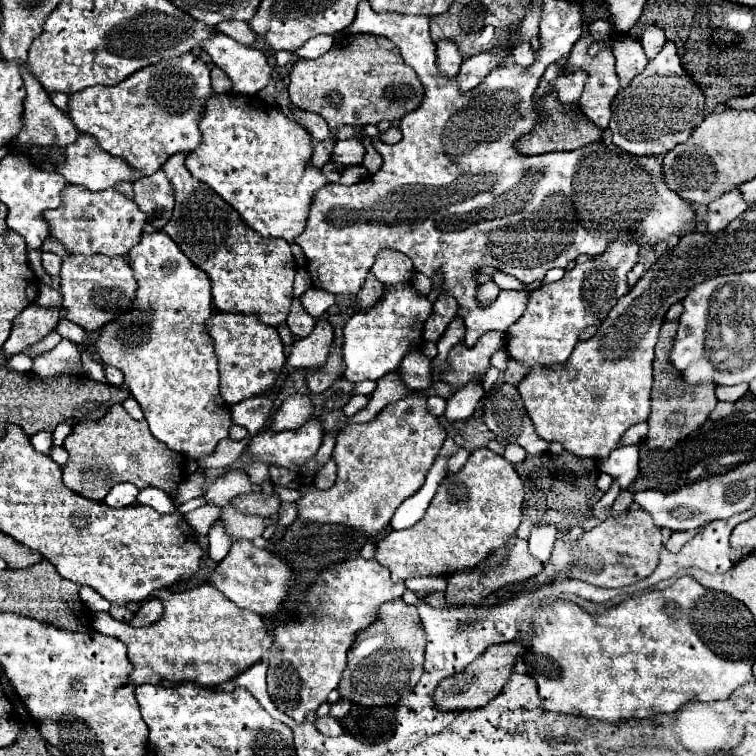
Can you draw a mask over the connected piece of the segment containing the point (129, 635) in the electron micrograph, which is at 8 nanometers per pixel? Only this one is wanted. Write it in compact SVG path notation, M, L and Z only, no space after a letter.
M202 584L184 592L158 590L154 596L164 600L164 614L150 626L134 628L114 620L106 612L96 612L92 622L94 630L118 638L128 646L128 658L134 666L130 682L134 686L162 682L192 682L204 688L218 686L256 664L272 646L272 636L262 618L250 610L238 608L214 586Z

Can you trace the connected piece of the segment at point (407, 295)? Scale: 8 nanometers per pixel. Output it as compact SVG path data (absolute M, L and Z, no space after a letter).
M396 284L396 286L388 286L382 300L374 306L368 308L366 312L358 312L352 318L348 318L346 322L346 332L344 332L344 378L348 382L362 382L362 380L380 380L384 374L392 372L398 368L398 364L402 362L402 358L410 352L412 342L422 340L422 322L426 322L426 318L432 314L432 302L426 296L420 296L412 290L410 284Z

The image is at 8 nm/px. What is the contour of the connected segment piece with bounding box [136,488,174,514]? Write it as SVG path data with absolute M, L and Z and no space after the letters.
M154 488L154 490L140 490L136 502L138 502L138 504L146 504L146 506L156 508L160 514L174 512L172 500L170 500L164 492L160 492L160 490L156 490L156 488Z

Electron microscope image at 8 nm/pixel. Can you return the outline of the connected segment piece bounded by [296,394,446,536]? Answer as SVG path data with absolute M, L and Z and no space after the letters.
M410 394L390 406L386 406L372 422L366 424L350 424L336 436L336 446L332 452L332 458L338 466L338 478L332 488L328 490L316 490L310 486L310 490L302 490L302 496L296 500L298 506L298 518L302 522L330 522L330 524L346 524L360 532L366 532L368 536L378 534L384 530L396 508L412 496L416 490L422 488L424 478L430 470L430 466L436 460L436 454L440 452L442 444L446 440L446 432L440 424L440 420L426 410L426 396Z

